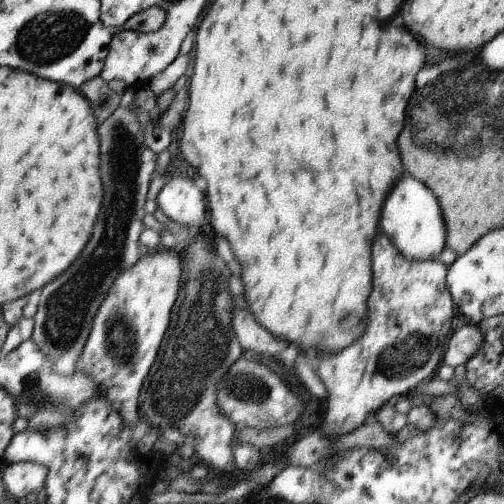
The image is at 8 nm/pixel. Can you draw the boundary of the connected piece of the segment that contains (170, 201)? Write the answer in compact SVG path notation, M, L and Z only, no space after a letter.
M169 177L158 193L156 203L164 221L200 228L206 220L206 194L190 178Z

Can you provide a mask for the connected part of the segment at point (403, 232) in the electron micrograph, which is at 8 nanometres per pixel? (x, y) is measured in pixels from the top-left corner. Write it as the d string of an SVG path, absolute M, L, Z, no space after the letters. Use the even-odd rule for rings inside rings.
M406 172L392 186L390 194L384 200L380 228L391 238L396 250L408 260L440 259L440 254L445 249L446 222L437 196L422 181Z

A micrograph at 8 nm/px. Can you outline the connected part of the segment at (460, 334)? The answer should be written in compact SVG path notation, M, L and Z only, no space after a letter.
M464 325L448 338L442 364L454 367L466 364L470 358L478 354L482 344L484 344L484 336L478 326Z

